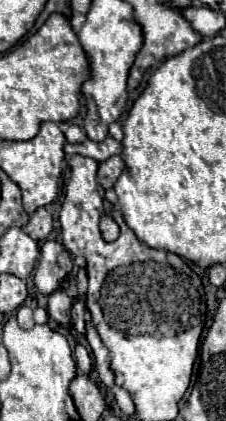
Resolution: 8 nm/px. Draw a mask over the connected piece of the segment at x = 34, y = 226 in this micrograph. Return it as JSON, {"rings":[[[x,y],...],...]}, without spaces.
{"rings":[[[38,208],[32,216],[30,216],[30,220],[28,220],[28,224],[22,228],[30,238],[34,238],[36,242],[44,242],[46,238],[48,238],[48,234],[52,232],[52,216],[50,216],[50,212],[46,210],[46,208]]]}

